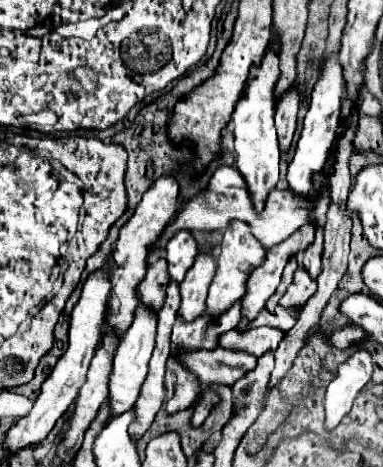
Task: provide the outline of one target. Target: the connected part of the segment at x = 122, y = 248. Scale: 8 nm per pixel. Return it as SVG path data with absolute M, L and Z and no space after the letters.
M162 176L158 178L142 196L142 202L136 206L132 218L122 226L120 230L120 238L116 242L116 248L114 248L114 262L116 262L116 270L112 272L112 294L118 296L120 300L120 308L118 308L118 314L114 314L104 330L108 326L120 326L118 330L126 330L126 326L130 326L130 322L134 320L134 306L138 306L138 292L136 292L136 286L142 282L144 274L146 274L146 254L148 254L148 248L150 244L156 242L158 234L164 230L164 226L174 218L176 210L178 210L178 192L180 192L180 186L178 186L178 180L174 176Z

